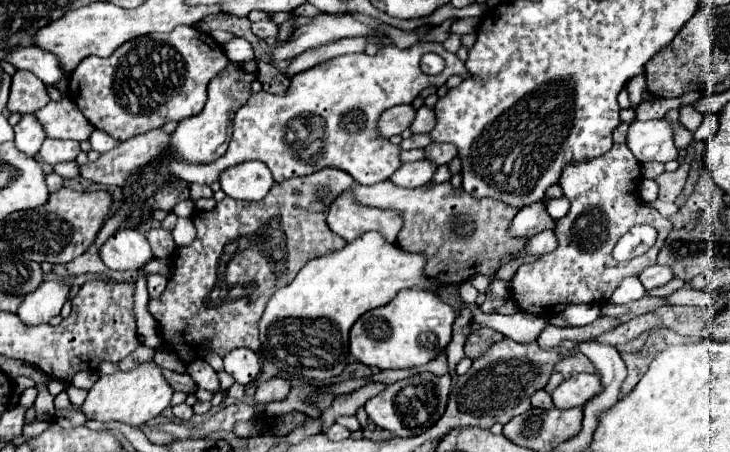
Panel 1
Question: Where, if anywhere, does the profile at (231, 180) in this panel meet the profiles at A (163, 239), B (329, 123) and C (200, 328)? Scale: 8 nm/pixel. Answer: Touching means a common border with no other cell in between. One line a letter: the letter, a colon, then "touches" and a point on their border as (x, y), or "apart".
A: apart
B: touches (248, 161)
C: touches (251, 200)

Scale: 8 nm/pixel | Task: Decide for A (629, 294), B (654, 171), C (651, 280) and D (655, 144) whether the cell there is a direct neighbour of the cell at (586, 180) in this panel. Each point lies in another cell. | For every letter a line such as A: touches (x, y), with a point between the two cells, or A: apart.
A: touches (619, 284)
B: touches (641, 170)
C: touches (646, 267)
D: touches (632, 153)

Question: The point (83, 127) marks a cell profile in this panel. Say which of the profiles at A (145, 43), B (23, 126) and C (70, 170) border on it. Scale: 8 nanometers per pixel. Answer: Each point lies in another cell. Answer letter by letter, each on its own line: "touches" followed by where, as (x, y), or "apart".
A: touches (80, 111)
B: touches (40, 124)
C: apart

